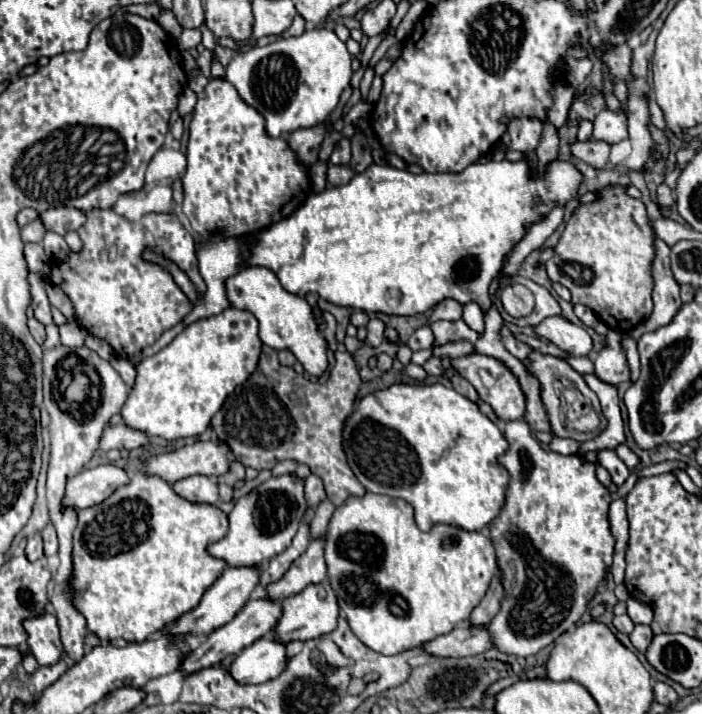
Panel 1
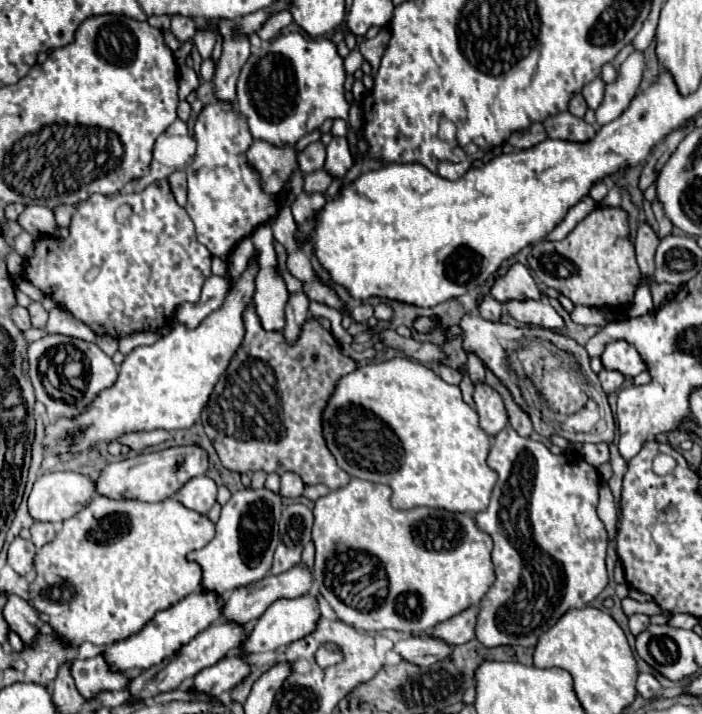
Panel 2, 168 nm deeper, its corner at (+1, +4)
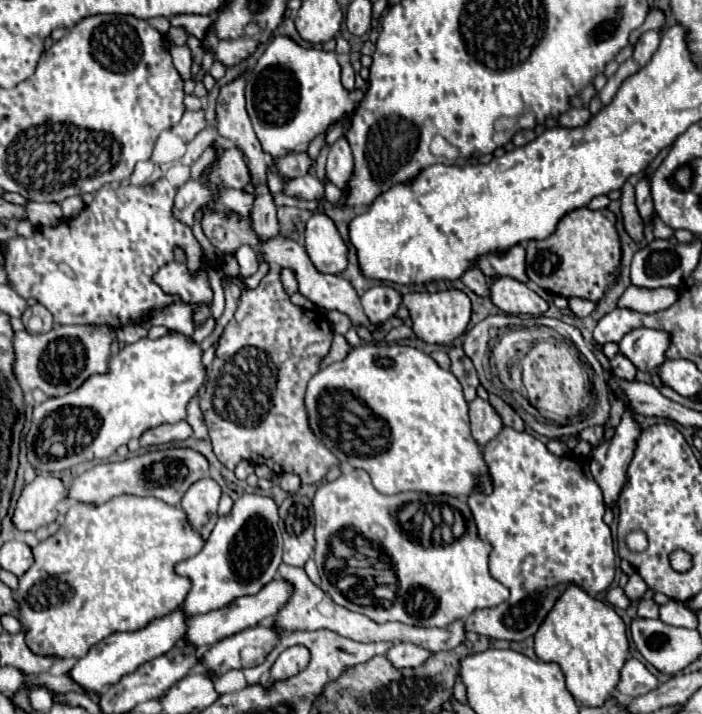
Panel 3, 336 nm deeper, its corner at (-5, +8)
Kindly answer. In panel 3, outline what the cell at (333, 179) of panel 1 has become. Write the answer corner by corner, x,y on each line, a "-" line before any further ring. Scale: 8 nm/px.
306,174
302,178
290,180
284,192
298,200
320,200
324,196
324,184
316,174

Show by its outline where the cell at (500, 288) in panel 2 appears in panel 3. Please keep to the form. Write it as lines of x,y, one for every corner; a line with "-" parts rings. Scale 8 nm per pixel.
518,244
516,248
510,248
504,256
484,256
484,260
480,260
478,268
488,276
488,278
500,278
500,276
508,276
520,282
528,282
528,274
526,274
526,250
522,244

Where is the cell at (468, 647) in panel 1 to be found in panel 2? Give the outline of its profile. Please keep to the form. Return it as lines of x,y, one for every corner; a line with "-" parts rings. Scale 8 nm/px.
402,636
394,644
394,652
398,652
410,664
432,666
434,662
450,656
452,646
430,636

